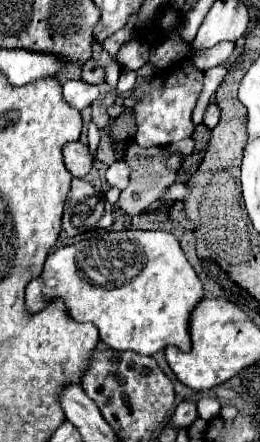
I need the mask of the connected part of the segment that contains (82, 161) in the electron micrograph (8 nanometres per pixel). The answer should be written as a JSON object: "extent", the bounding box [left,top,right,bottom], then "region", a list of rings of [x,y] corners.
{"extent":[63,142,93,178],"region":[[[69,142],[69,144],[65,144],[63,146],[63,158],[65,158],[67,170],[75,178],[83,178],[91,170],[91,164],[93,164],[89,148],[83,146],[81,142]]]}

